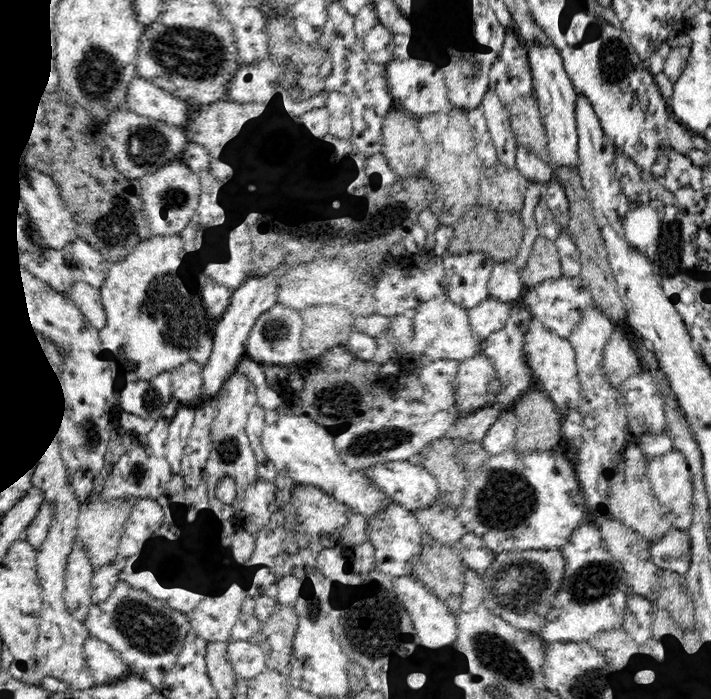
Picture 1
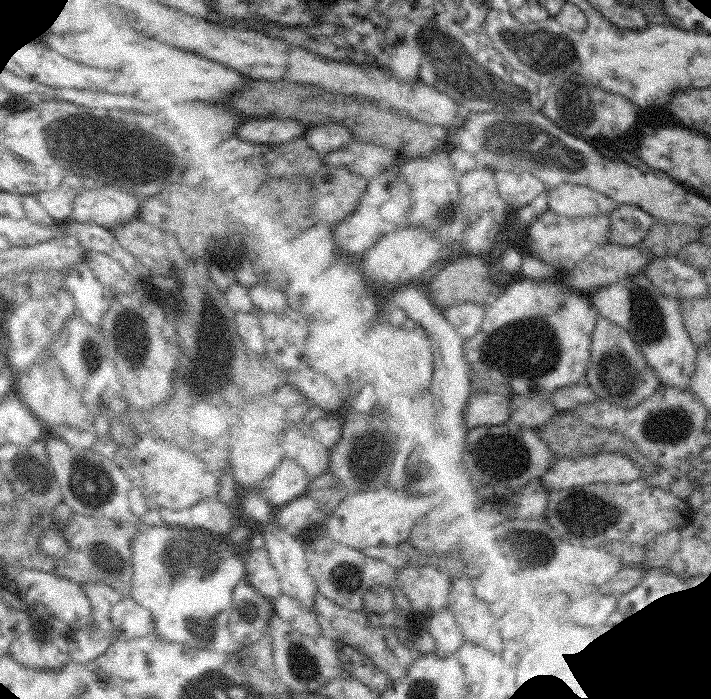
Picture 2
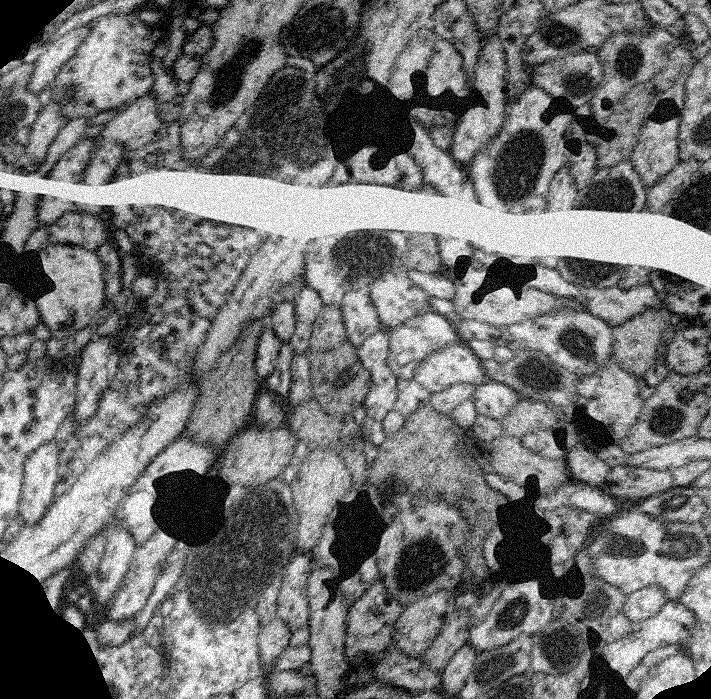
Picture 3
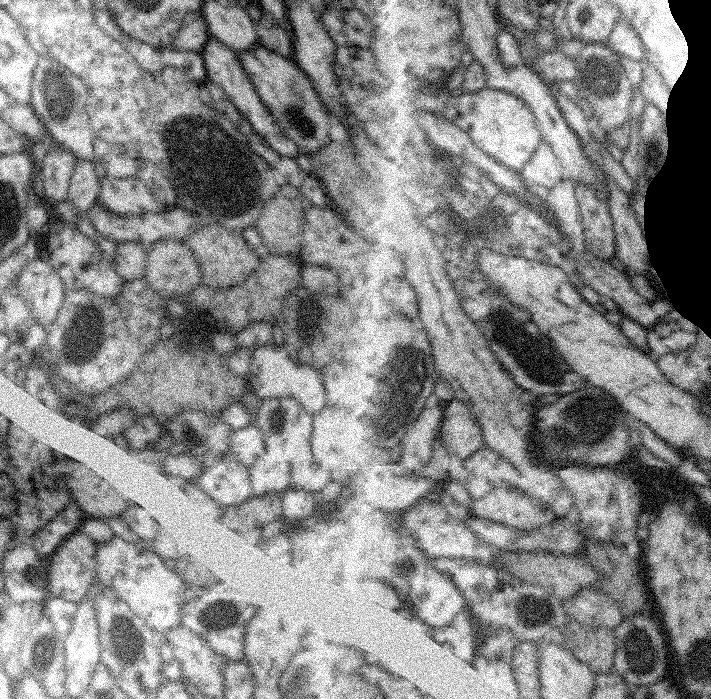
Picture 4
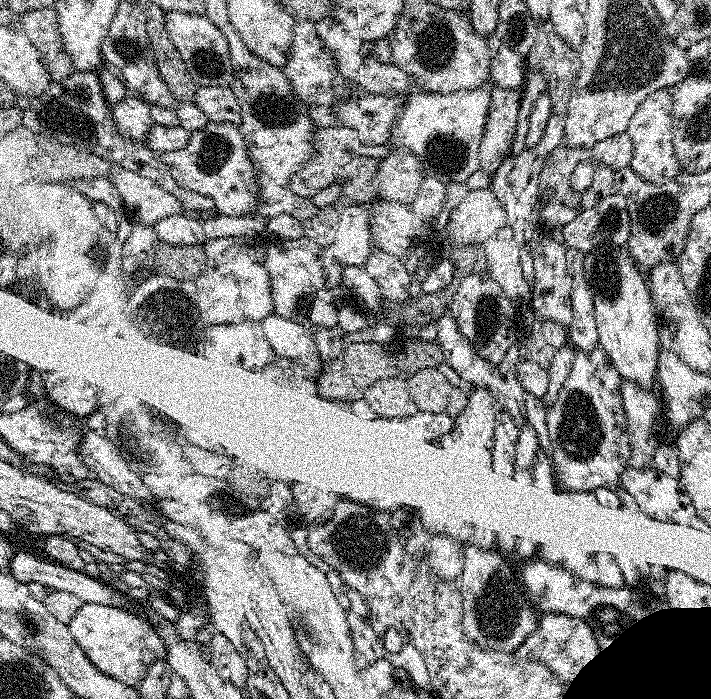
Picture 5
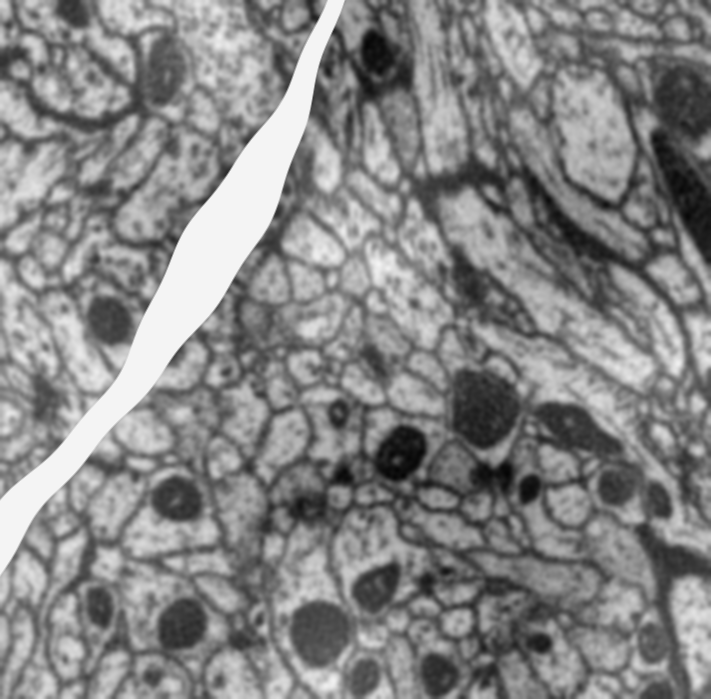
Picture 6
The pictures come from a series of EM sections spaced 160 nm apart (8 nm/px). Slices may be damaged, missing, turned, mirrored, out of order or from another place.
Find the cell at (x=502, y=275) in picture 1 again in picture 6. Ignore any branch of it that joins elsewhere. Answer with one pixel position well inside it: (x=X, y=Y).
(x=370, y=393)

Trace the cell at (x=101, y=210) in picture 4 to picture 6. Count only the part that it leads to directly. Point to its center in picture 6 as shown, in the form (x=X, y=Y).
(x=303, y=237)

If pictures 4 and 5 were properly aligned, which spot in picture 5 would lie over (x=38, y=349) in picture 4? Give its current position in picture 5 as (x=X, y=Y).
(x=519, y=315)

